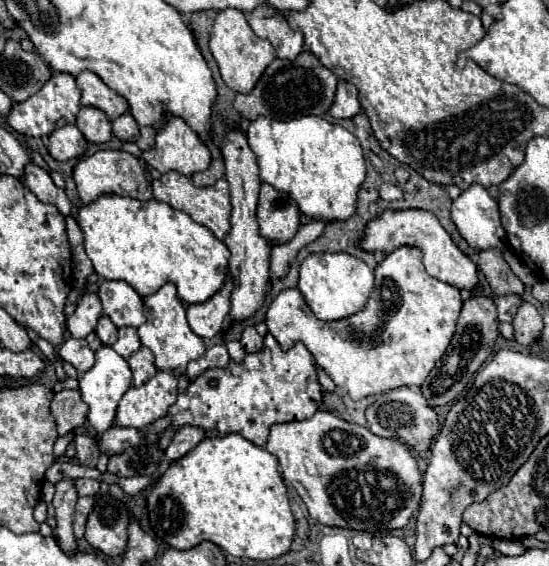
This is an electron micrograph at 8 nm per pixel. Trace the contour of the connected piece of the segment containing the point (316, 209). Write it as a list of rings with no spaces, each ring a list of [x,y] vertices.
[[[259,116],[247,128],[247,140],[251,150],[257,154],[261,180],[271,184],[275,190],[283,190],[295,198],[299,210],[313,220],[347,220],[355,212],[357,190],[365,180],[365,160],[359,146],[359,140],[345,128],[329,124],[321,116],[303,116],[295,120],[271,120]]]

